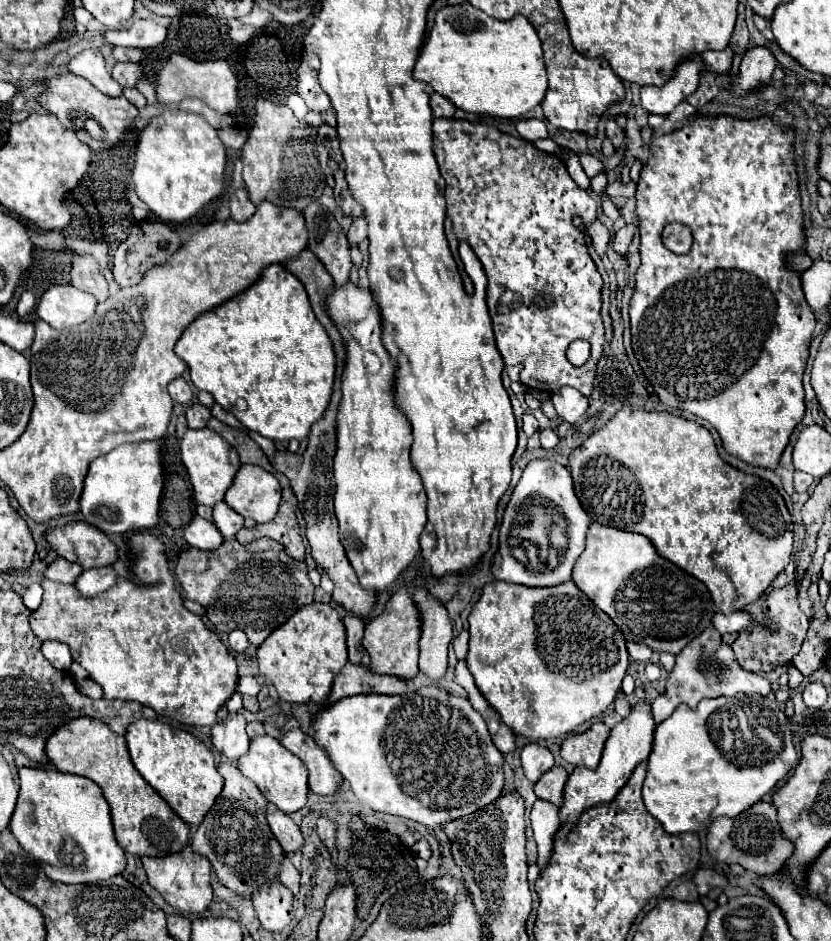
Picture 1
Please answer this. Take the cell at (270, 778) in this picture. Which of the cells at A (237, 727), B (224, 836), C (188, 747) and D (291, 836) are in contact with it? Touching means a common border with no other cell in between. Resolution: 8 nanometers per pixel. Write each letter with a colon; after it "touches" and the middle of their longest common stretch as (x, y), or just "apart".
A: touches (245, 753)
B: touches (252, 781)
C: apart
D: touches (278, 808)

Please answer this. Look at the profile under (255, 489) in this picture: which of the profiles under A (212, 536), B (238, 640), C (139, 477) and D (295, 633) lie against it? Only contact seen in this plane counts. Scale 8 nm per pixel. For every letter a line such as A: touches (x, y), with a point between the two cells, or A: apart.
A: apart
B: apart
C: apart
D: apart

